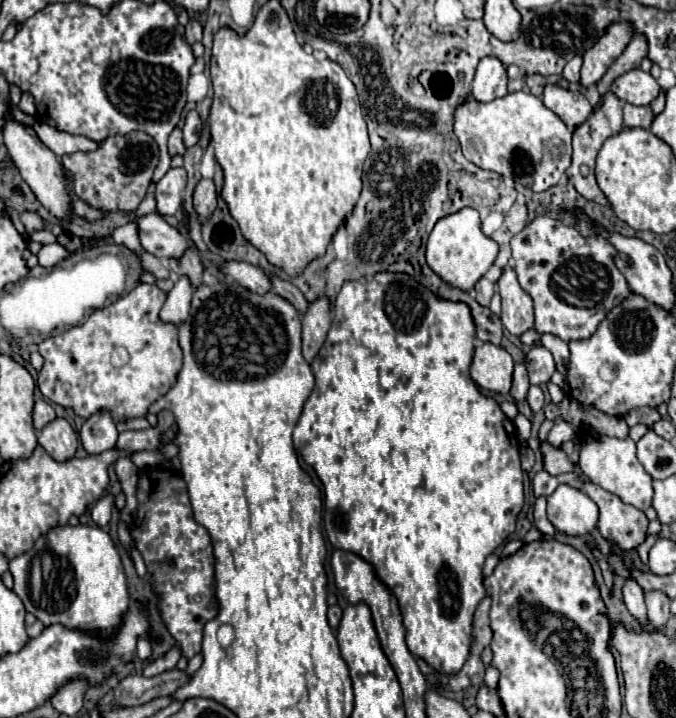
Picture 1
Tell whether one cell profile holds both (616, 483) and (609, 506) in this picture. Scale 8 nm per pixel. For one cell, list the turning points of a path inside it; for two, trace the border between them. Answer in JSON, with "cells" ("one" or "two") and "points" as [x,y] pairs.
{"cells":"two","points":[[586,480],[615,494],[622,502],[631,504],[638,508],[638,510],[644,511]]}

